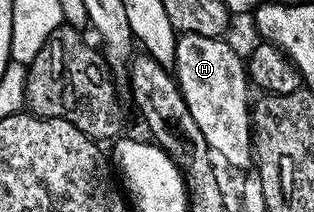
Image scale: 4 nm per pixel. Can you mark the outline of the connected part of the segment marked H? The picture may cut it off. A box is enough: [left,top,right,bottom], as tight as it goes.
[174,33,254,169]

